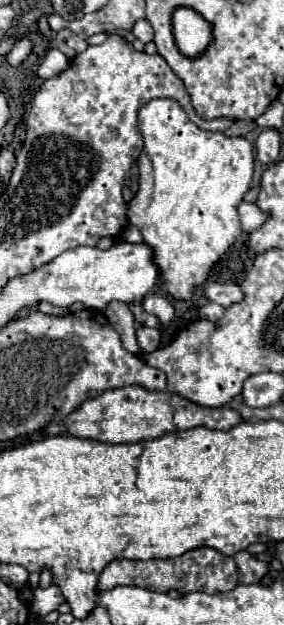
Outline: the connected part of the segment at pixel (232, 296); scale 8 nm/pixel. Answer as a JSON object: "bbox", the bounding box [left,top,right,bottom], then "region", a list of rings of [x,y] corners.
{"bbox":[203,283,243,307],"region":[[[207,283],[203,285],[203,293],[209,301],[219,303],[223,307],[229,307],[233,303],[239,303],[243,299],[243,291],[239,285],[229,283],[229,285],[221,285],[221,283]]]}

